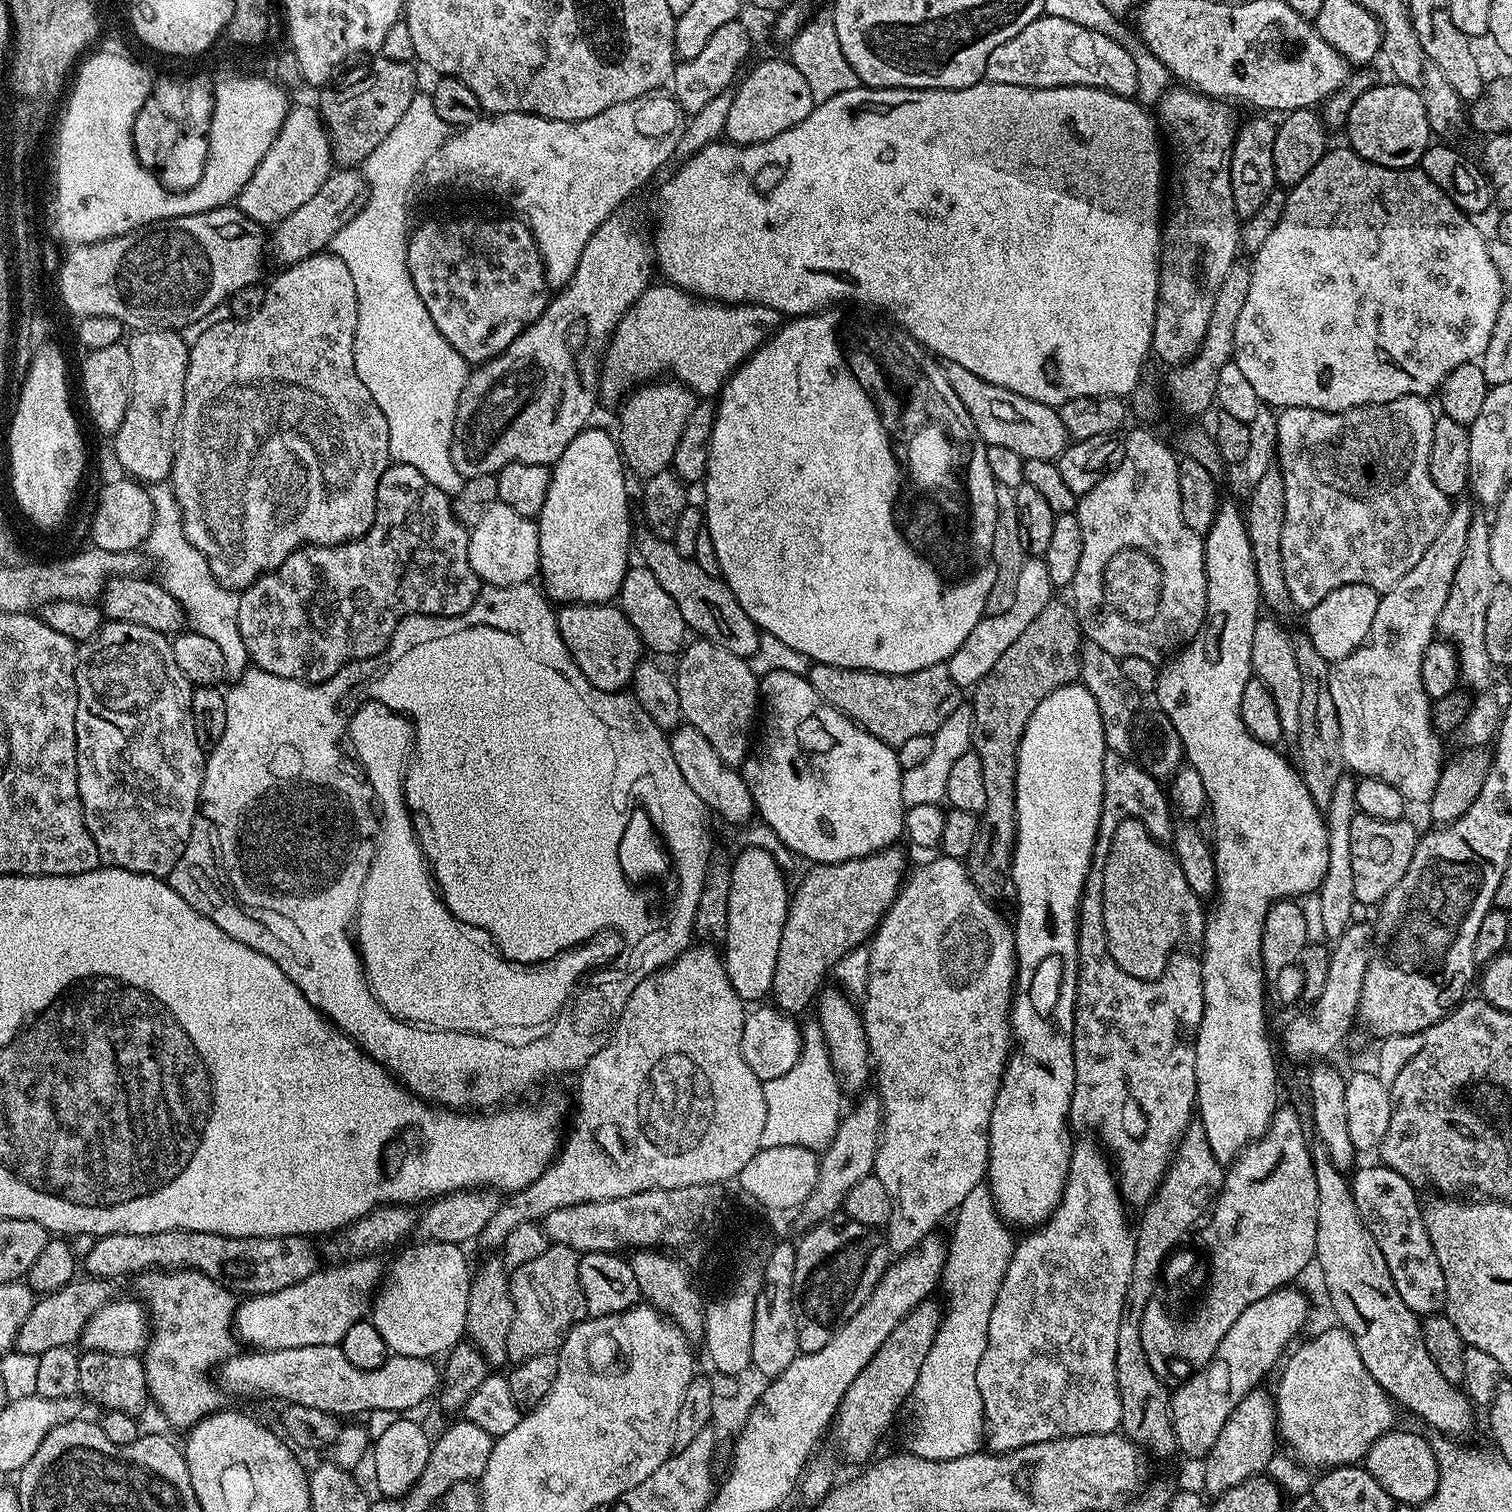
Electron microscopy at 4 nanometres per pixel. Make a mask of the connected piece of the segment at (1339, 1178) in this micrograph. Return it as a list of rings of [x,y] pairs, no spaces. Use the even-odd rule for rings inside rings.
[[[1318,1142],[1311,1145],[1314,1162],[1314,1182],[1318,1182],[1318,1234],[1316,1235],[1315,1263],[1320,1263],[1320,1272],[1324,1275],[1324,1288],[1328,1291],[1328,1300],[1336,1311],[1339,1327],[1344,1328],[1354,1338],[1358,1346],[1358,1354],[1362,1354],[1362,1362],[1366,1362],[1366,1370],[1382,1386],[1382,1390],[1392,1397],[1397,1405],[1402,1404],[1414,1412],[1418,1419],[1425,1420],[1432,1428],[1437,1428],[1441,1437],[1460,1438],[1472,1428],[1472,1407],[1470,1399],[1463,1387],[1452,1384],[1434,1366],[1434,1358],[1426,1351],[1424,1330],[1421,1317],[1402,1302],[1402,1294],[1394,1287],[1394,1278],[1390,1278],[1390,1266],[1386,1266],[1386,1258],[1382,1258],[1382,1250],[1378,1250],[1378,1242],[1374,1242],[1374,1234],[1366,1230],[1366,1222],[1362,1222],[1362,1214],[1358,1214],[1358,1206],[1354,1206],[1354,1194],[1349,1177],[1330,1162],[1330,1154],[1326,1154],[1326,1146]]]

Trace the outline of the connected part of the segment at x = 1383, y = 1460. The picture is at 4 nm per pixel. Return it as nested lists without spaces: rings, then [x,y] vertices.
[[[1393,1430],[1382,1434],[1382,1438],[1378,1438],[1374,1446],[1370,1446],[1362,1464],[1376,1479],[1378,1486],[1382,1486],[1386,1494],[1393,1496],[1397,1504],[1424,1504],[1438,1486],[1438,1462],[1435,1460],[1435,1452],[1431,1443],[1427,1439],[1424,1441],[1416,1432]]]

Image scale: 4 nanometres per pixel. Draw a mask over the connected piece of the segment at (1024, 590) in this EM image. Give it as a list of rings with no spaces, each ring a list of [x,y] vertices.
[[[1027,557],[1018,574],[1017,594],[1014,603],[1004,614],[984,616],[974,626],[966,641],[958,648],[951,659],[947,661],[948,669],[954,682],[961,688],[972,688],[994,668],[994,664],[1002,658],[1007,647],[1011,645],[1033,622],[1034,618],[1042,614],[1042,610],[1054,598],[1056,589],[1050,579],[1050,570],[1046,567],[1043,557]]]

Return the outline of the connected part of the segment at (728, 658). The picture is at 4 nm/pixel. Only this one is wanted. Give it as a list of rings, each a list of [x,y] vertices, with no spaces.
[[[696,638],[679,653],[680,661],[676,664],[674,679],[681,702],[681,714],[689,724],[693,724],[702,734],[706,734],[706,742],[718,750],[724,764],[743,765],[750,755],[748,743],[752,740],[752,723],[758,720],[758,705],[760,699],[760,682],[752,672],[749,661],[738,654],[730,654],[730,650],[719,648],[714,642]]]

